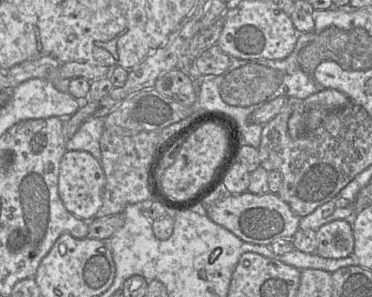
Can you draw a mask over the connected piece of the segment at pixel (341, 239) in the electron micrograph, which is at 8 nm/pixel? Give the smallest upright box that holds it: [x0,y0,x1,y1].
[315,220,354,258]

